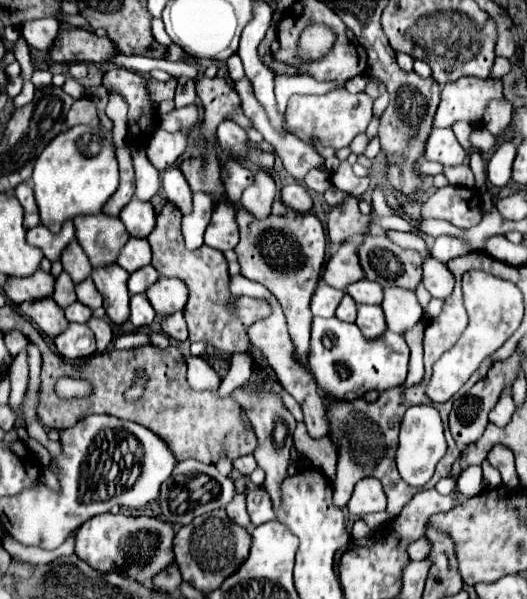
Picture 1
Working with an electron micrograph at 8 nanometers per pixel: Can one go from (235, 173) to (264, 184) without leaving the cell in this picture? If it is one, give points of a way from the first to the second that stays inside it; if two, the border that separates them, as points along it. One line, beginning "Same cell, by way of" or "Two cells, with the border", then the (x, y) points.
Two cells, with the border (241, 200), (242, 193), (253, 183), (253, 173), (251, 167)

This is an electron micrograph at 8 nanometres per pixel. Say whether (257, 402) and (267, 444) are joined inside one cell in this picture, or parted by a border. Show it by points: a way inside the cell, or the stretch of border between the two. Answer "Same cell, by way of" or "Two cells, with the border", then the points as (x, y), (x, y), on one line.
Same cell, by way of (259, 424)

